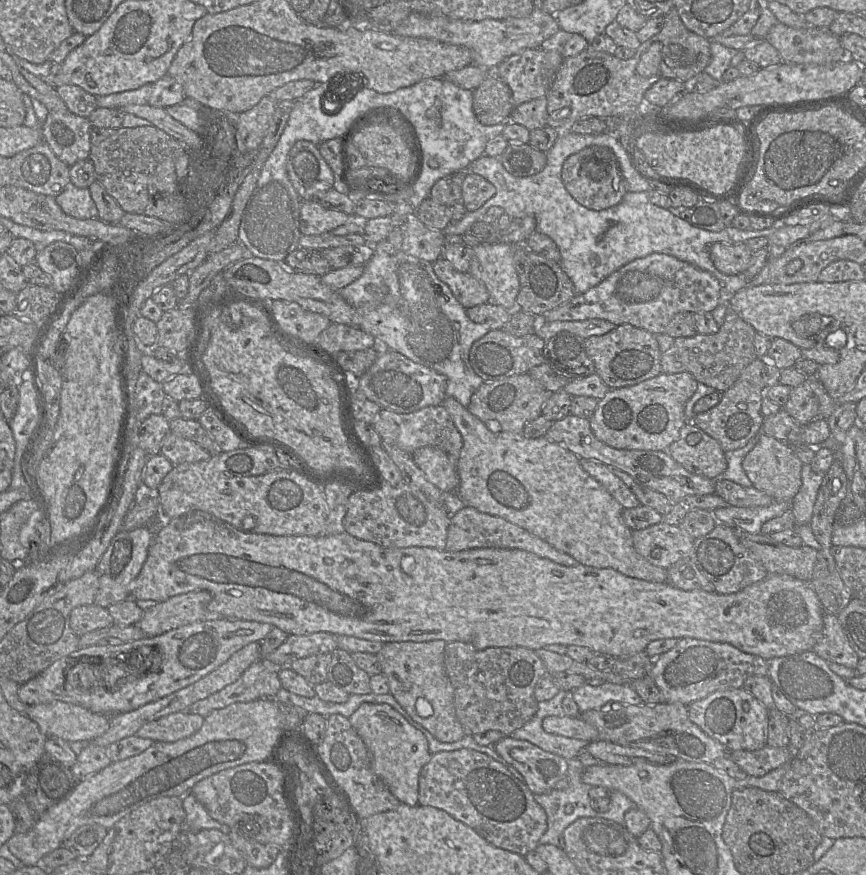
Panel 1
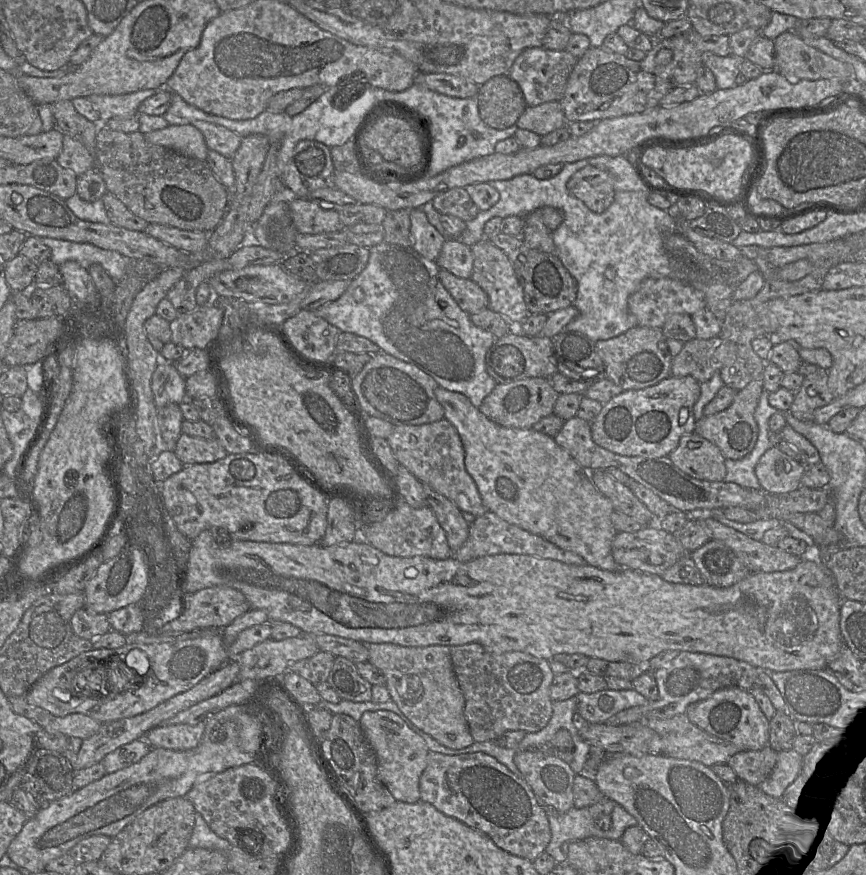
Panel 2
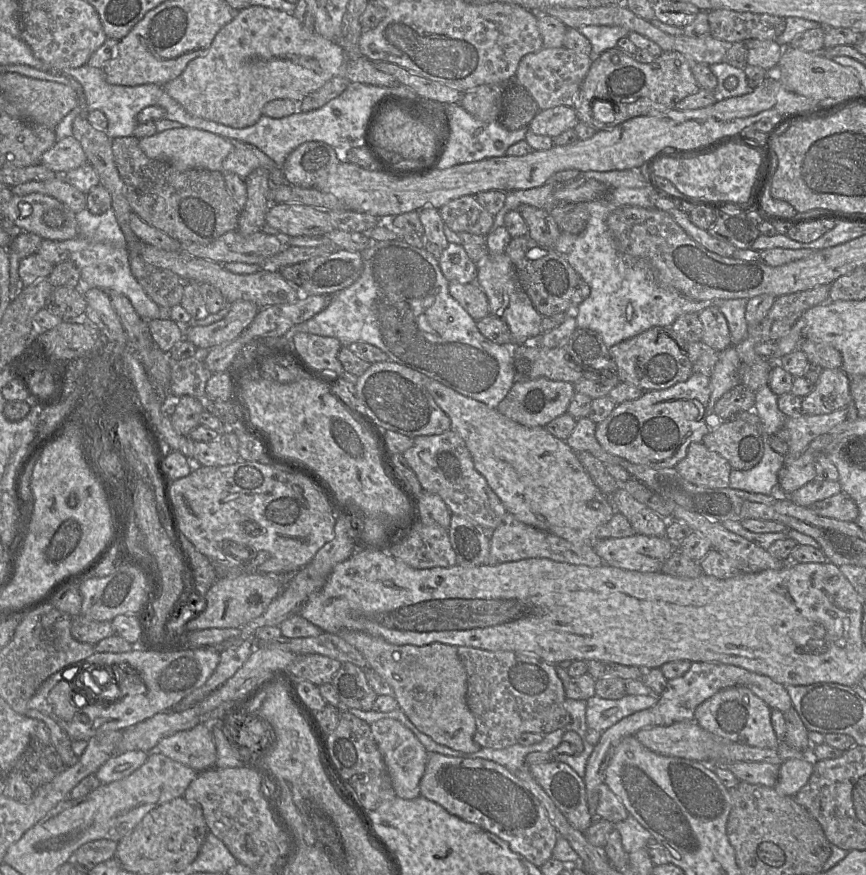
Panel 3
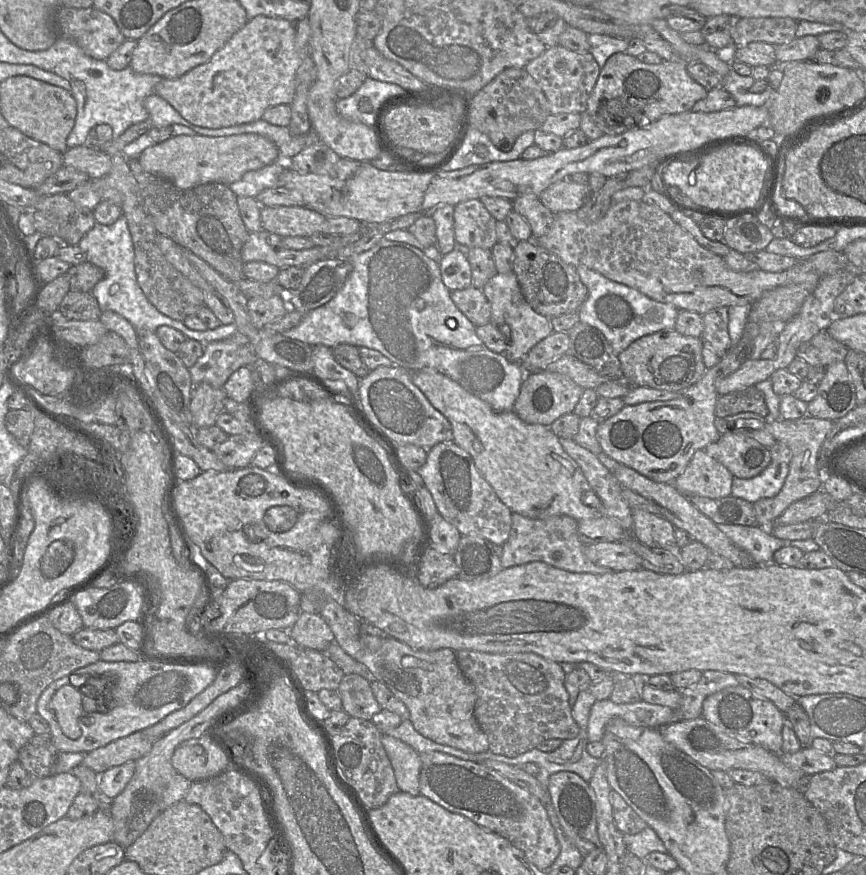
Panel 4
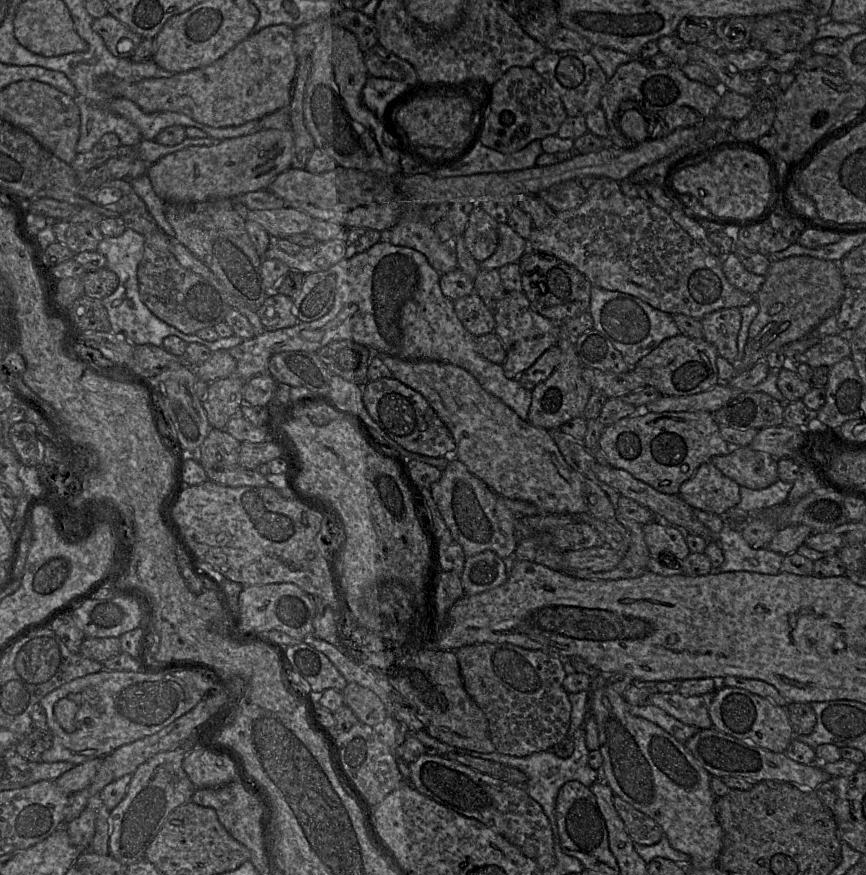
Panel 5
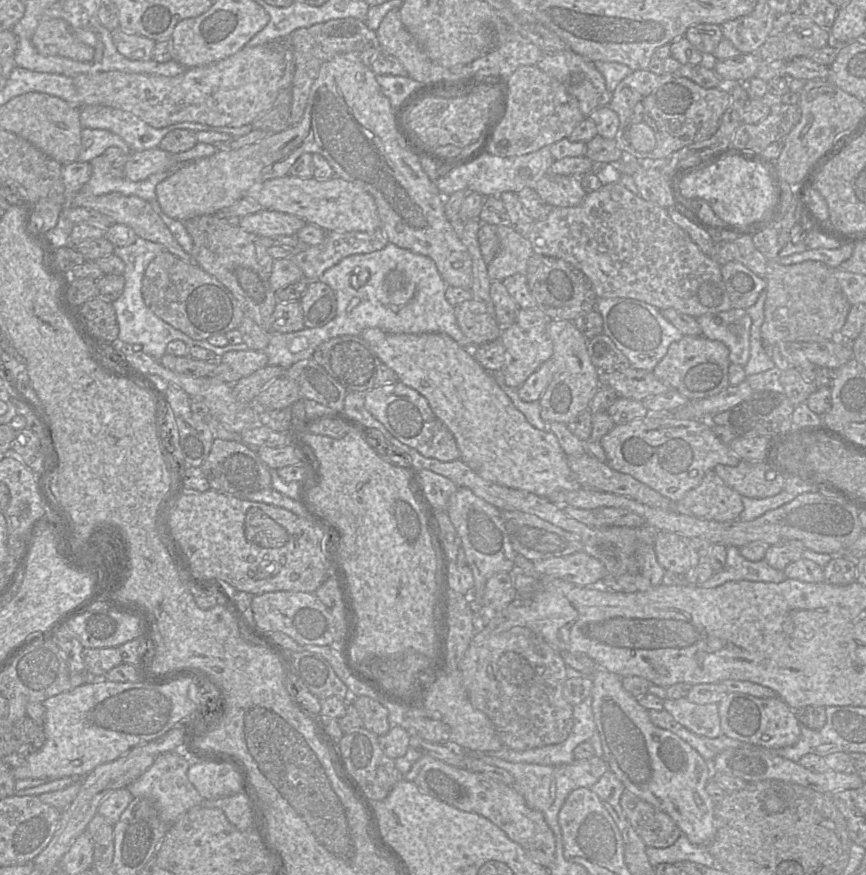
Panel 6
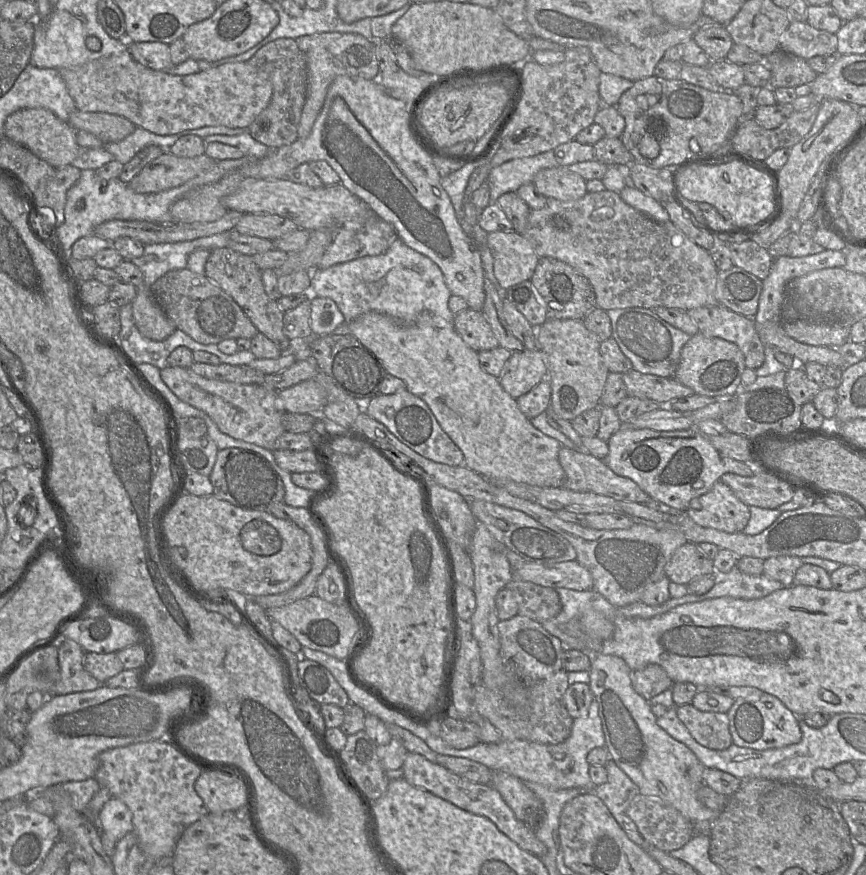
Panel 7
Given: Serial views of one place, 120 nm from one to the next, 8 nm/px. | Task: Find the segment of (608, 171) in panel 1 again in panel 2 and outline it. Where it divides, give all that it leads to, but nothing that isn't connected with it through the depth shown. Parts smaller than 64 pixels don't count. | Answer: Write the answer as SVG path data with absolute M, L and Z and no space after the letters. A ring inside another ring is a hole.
M592 165L575 172L567 182L568 191L595 213L603 213L615 197L613 179L607 170Z

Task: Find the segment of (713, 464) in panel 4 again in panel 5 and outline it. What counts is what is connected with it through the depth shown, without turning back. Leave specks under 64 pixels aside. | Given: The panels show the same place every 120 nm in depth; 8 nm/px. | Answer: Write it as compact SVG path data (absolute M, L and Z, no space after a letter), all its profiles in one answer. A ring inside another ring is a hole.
M708 461L682 483L678 494L692 508L723 516L740 503L740 487Z

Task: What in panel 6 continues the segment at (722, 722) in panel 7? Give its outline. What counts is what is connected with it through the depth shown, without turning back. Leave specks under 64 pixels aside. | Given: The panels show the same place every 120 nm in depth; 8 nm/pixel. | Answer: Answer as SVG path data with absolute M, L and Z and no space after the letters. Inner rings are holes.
M666 698L663 707L679 724L697 735L708 738L722 735L717 703L700 705L687 698Z

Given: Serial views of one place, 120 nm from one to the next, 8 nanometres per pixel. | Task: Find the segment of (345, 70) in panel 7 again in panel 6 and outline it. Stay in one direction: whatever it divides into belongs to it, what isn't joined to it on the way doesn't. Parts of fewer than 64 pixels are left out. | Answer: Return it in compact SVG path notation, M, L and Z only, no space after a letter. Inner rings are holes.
M352 17L332 19L307 28L296 29L290 35L290 44L292 45L295 63L290 126L296 125L301 121L311 86L324 62L331 60L337 55L347 54L356 57L364 65L370 67L373 58L381 49L376 32L369 29L365 22Z

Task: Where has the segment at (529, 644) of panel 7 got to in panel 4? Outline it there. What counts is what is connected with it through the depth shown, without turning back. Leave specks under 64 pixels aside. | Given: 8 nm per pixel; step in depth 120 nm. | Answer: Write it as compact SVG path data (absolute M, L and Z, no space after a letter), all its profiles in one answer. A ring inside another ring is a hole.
M474 650L456 651L456 658L464 676L476 693L474 716L487 735L489 751L507 757L516 757L535 749L544 740L572 739L579 733L579 726L572 716L569 694L565 688L567 674L560 663L532 653L487 653Z

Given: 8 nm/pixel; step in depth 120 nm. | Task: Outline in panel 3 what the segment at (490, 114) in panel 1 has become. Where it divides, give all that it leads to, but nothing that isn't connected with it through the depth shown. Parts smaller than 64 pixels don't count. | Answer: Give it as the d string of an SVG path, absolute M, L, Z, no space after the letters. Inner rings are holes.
M514 79L503 85L498 122L509 130L528 127L540 111L531 94Z

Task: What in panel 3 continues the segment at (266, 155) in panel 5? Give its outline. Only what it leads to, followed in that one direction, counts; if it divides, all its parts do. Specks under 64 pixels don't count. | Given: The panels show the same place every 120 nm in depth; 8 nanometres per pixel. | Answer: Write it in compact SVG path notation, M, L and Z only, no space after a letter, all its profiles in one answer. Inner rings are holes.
M188 126L157 132L153 136L140 139L139 143L149 158L167 161L180 171L199 168L222 172L223 161L234 149L232 140Z

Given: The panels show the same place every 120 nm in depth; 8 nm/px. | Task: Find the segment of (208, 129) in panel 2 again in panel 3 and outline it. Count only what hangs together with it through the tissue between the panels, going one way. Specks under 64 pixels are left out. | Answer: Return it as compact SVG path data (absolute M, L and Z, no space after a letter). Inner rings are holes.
M232 140L234 149L223 161L223 170L232 172L242 179L258 168L275 171L278 166L256 146L238 140Z

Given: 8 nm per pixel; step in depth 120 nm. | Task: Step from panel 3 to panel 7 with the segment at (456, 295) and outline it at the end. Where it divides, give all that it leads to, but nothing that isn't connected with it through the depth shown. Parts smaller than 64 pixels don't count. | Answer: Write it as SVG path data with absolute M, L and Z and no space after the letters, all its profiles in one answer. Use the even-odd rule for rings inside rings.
M468 307L454 317L454 327L463 341L476 352L499 346L491 325L482 311Z

